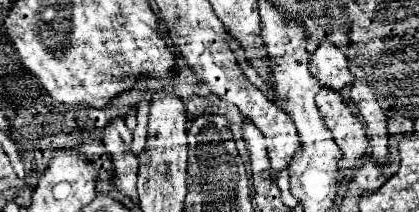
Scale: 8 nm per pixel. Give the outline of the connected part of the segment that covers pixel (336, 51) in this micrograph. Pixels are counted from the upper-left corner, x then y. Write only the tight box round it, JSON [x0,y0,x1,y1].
[309,41,355,91]

